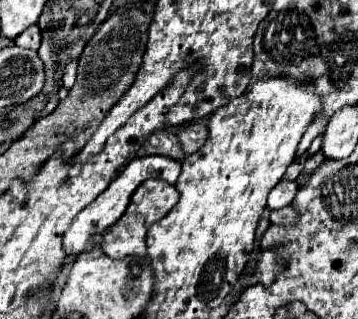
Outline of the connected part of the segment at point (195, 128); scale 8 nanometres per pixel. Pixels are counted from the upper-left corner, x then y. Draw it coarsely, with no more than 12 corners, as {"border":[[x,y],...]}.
{"border":[[203,123],[183,125],[177,139],[183,153],[201,149],[207,137]]}

